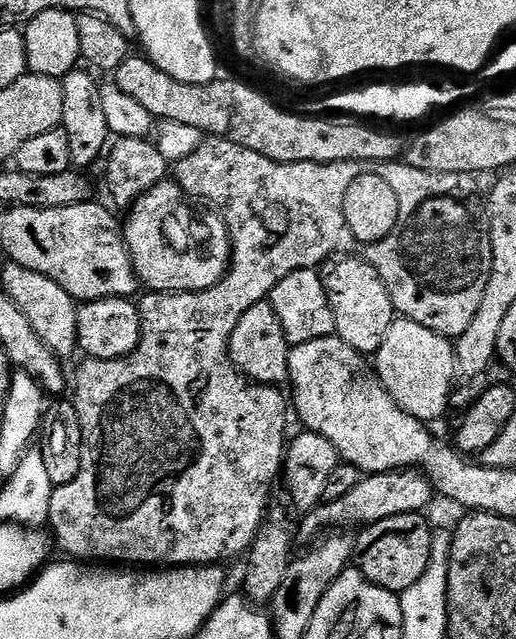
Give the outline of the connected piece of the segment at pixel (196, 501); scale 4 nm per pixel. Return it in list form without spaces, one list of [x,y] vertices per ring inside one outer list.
[[[223,137],[203,140],[202,146],[188,159],[180,159],[172,169],[173,180],[178,182],[187,198],[199,197],[219,209],[221,220],[226,222],[226,232],[230,235],[230,269],[220,284],[199,293],[152,293],[140,301],[138,313],[142,316],[142,334],[140,343],[134,353],[111,361],[83,360],[78,369],[78,378],[72,381],[72,400],[80,415],[80,431],[82,432],[82,454],[80,455],[80,475],[72,479],[72,483],[64,483],[55,488],[50,504],[49,532],[54,532],[53,540],[63,549],[65,556],[77,559],[82,563],[121,563],[126,567],[205,567],[226,563],[229,557],[241,558],[254,544],[254,536],[264,524],[266,500],[270,497],[270,484],[279,480],[284,469],[284,454],[288,448],[286,437],[286,409],[288,413],[288,397],[282,394],[281,388],[273,385],[256,385],[248,383],[247,378],[239,373],[230,358],[230,336],[236,331],[236,323],[240,323],[240,315],[248,311],[248,307],[256,307],[256,303],[267,300],[270,293],[292,271],[301,269],[318,269],[325,266],[335,255],[357,254],[367,261],[384,279],[388,287],[388,295],[394,304],[394,312],[399,318],[415,321],[440,335],[457,339],[468,331],[468,323],[476,319],[476,311],[480,311],[480,303],[484,299],[484,287],[488,287],[488,275],[492,271],[492,239],[490,238],[490,218],[488,205],[478,194],[477,176],[469,173],[429,173],[398,161],[366,161],[366,171],[378,173],[390,183],[396,191],[396,231],[386,239],[356,239],[351,214],[348,206],[352,201],[352,190],[356,179],[364,177],[364,161],[345,161],[344,163],[280,163],[260,155],[256,151],[248,151],[248,147],[240,147],[236,143],[226,141]]]

